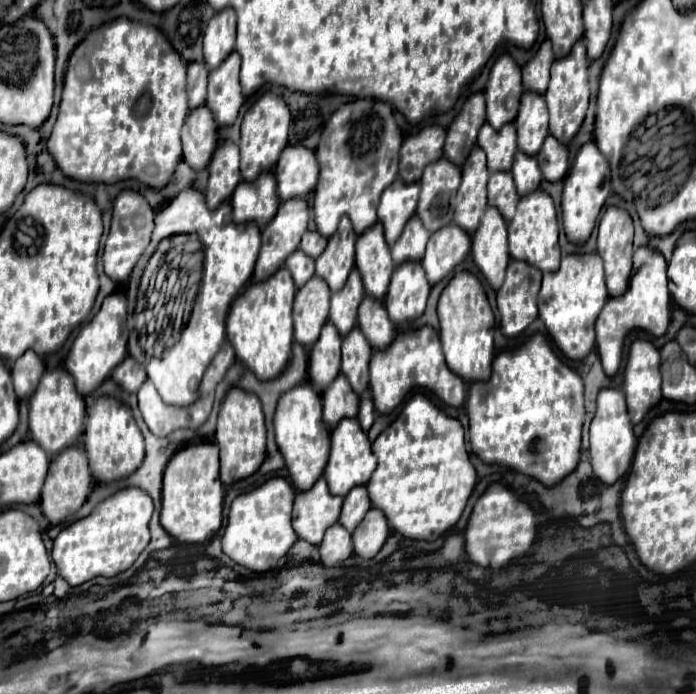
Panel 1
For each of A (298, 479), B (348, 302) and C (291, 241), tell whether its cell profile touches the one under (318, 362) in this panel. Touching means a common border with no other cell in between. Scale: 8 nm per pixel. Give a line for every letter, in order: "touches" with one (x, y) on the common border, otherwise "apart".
A: touches (313, 386)
B: touches (335, 327)
C: apart

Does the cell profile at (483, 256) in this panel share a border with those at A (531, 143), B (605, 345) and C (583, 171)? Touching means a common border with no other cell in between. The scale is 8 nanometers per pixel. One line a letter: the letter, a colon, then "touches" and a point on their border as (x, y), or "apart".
A: apart
B: apart
C: apart

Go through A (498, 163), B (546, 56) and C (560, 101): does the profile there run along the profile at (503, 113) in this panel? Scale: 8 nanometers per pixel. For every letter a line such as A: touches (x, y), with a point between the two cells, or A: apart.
A: touches (494, 128)
B: touches (521, 80)
C: apart

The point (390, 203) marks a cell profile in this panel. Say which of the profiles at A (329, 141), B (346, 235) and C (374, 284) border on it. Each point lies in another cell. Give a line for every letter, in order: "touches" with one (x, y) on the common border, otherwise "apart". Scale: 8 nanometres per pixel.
A: touches (380, 197)
B: apart
C: touches (383, 234)

